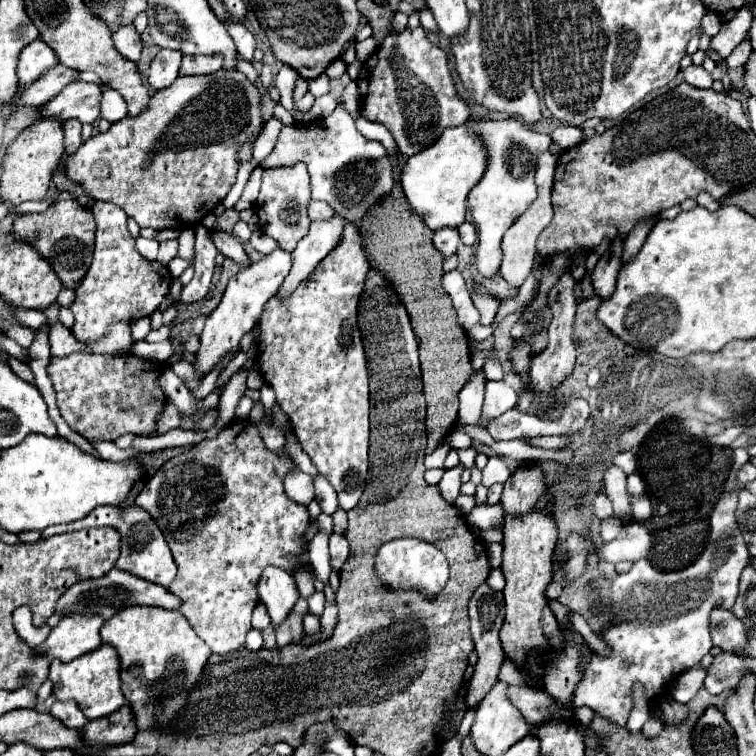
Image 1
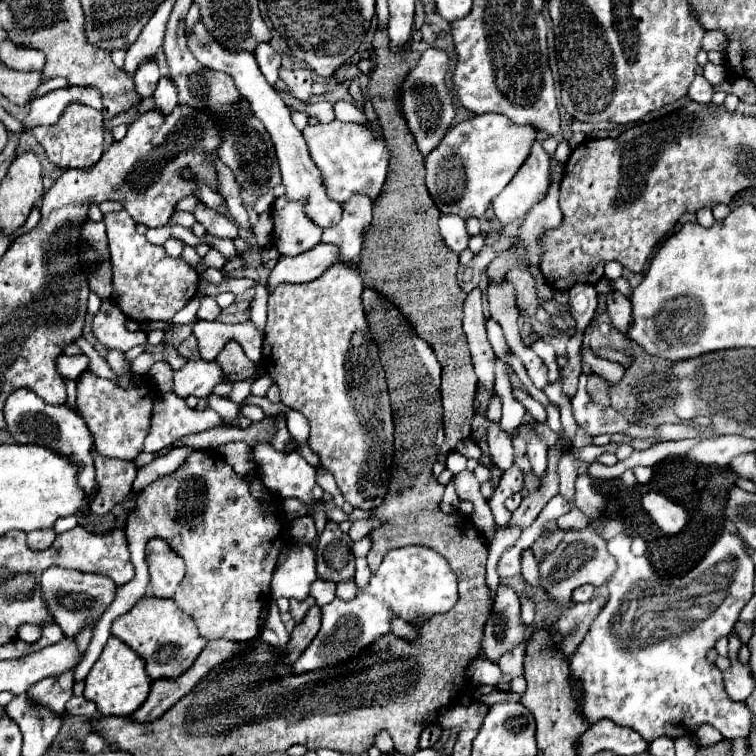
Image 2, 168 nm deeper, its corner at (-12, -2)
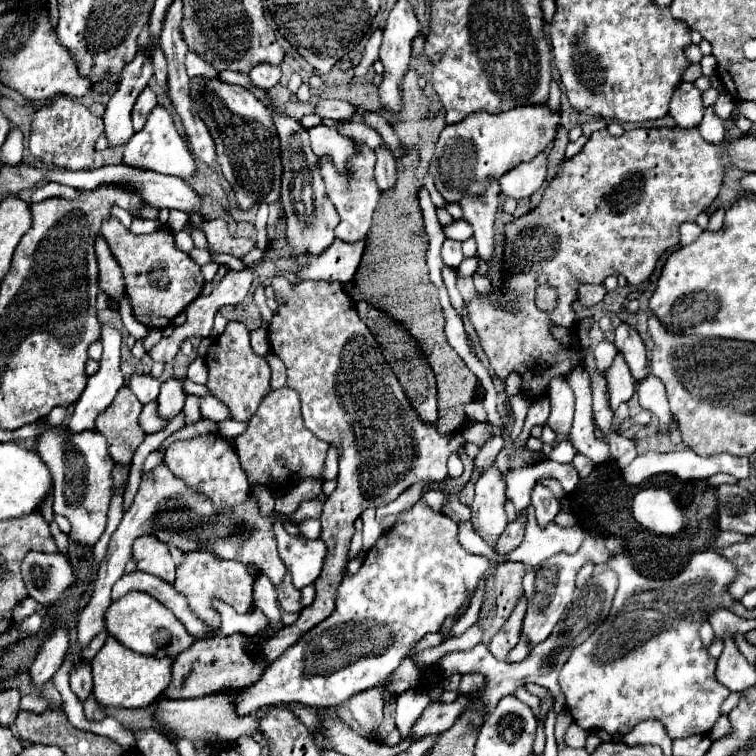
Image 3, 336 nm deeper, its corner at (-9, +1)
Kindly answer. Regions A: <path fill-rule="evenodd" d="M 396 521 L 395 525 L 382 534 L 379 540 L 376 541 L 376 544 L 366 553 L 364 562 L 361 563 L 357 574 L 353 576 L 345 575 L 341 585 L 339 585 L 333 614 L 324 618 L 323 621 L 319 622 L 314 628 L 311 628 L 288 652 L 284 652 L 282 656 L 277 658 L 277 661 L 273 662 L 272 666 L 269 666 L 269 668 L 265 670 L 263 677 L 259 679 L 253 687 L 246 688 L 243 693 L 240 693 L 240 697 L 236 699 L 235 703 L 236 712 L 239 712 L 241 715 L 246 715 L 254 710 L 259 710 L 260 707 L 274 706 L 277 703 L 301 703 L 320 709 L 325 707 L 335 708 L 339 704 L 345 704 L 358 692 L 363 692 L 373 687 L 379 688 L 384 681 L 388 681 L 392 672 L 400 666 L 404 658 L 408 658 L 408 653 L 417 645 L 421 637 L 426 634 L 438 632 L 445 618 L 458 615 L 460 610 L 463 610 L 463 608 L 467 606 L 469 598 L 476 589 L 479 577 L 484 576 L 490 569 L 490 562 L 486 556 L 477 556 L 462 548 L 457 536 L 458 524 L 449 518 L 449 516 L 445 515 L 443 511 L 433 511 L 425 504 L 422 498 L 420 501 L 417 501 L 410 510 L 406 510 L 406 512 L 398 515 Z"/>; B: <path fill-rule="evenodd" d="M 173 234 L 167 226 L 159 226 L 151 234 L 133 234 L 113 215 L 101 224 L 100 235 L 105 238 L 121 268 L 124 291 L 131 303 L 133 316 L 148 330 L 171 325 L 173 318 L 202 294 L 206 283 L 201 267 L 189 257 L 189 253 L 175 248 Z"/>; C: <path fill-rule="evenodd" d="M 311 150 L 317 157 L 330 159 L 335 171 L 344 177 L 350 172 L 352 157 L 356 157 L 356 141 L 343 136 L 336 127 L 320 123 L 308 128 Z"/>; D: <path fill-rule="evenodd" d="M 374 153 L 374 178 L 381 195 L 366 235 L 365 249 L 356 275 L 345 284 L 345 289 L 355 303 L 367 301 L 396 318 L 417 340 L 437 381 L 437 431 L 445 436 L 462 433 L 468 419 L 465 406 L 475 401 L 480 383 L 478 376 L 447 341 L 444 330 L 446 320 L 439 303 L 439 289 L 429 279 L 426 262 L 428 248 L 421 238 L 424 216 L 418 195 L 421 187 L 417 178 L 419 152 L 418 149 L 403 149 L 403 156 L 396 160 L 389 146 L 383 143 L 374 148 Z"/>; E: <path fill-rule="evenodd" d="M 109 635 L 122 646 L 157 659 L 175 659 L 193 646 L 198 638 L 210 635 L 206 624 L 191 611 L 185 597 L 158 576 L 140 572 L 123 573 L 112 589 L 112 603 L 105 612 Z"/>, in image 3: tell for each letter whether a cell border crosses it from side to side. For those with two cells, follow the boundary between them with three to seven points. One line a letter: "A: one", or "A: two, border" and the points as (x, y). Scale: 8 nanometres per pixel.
A: one
B: one
C: one
D: two, border (396, 160), (393, 184), (381, 191)
E: two, border (112, 601), (131, 590), (144, 591), (160, 601), (197, 639)

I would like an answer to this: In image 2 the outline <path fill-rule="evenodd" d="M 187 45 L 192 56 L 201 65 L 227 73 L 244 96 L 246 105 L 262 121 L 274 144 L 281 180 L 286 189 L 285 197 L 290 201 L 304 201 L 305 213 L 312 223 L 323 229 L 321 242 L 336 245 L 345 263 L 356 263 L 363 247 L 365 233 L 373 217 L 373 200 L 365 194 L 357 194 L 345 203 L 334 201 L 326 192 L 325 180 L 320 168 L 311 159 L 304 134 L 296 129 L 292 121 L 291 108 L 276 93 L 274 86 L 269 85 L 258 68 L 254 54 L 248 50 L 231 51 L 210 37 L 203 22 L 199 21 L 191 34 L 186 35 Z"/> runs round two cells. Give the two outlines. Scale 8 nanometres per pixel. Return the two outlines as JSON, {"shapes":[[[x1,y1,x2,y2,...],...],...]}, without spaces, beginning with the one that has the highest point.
{"shapes":[[[201,21,197,22,193,32,186,35,186,38,192,56,204,67,227,73,229,77,232,77,236,88,244,96,247,107,262,121,274,144,281,171,281,180,286,189,285,197,290,201,304,201,307,217,311,219,312,223,318,225,319,229,326,230,333,225,337,225,342,213,341,204,327,194,324,176,321,174,320,168,311,159,304,134,296,129,292,121,291,108,276,93,274,86,269,85,268,81,262,76,254,54,248,50,231,51,225,49,215,38,210,37,207,28]],[[357,194,342,203,341,207,340,221,323,230,321,242,336,245,343,262,356,263,373,217,373,200,365,194]]]}

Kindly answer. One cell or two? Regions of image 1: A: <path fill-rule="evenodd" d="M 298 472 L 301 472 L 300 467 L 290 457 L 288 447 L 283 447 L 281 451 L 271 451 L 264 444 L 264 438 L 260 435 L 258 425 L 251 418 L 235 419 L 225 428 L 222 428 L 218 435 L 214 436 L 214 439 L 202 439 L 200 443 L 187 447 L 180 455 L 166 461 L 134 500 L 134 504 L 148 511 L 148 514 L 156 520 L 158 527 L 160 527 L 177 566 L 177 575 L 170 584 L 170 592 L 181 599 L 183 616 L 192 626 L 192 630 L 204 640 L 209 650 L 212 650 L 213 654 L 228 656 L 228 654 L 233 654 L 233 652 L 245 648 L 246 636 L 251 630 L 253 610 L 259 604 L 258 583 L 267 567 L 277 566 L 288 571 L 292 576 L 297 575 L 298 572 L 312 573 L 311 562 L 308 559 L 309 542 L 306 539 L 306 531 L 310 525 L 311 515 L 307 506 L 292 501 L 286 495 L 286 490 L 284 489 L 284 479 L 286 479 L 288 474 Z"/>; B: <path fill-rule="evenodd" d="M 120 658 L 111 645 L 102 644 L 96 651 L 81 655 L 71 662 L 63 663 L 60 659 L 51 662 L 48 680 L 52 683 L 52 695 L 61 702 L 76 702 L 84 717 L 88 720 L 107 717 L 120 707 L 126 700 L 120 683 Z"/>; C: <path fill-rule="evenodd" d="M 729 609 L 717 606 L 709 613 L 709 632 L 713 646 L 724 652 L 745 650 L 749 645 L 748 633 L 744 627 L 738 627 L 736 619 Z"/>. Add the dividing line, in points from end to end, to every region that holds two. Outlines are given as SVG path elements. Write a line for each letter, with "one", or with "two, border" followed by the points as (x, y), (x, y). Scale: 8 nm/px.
A: one
B: one
C: one

